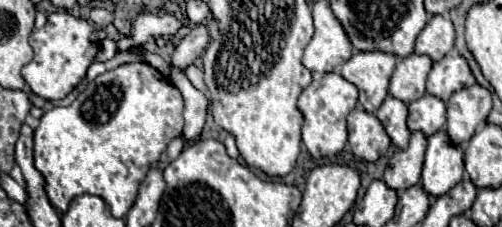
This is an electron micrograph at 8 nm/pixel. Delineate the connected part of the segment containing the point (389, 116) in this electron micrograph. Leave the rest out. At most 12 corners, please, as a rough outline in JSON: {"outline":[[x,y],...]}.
{"outline":[[387,97],[375,111],[391,143],[405,149],[407,105]]}

